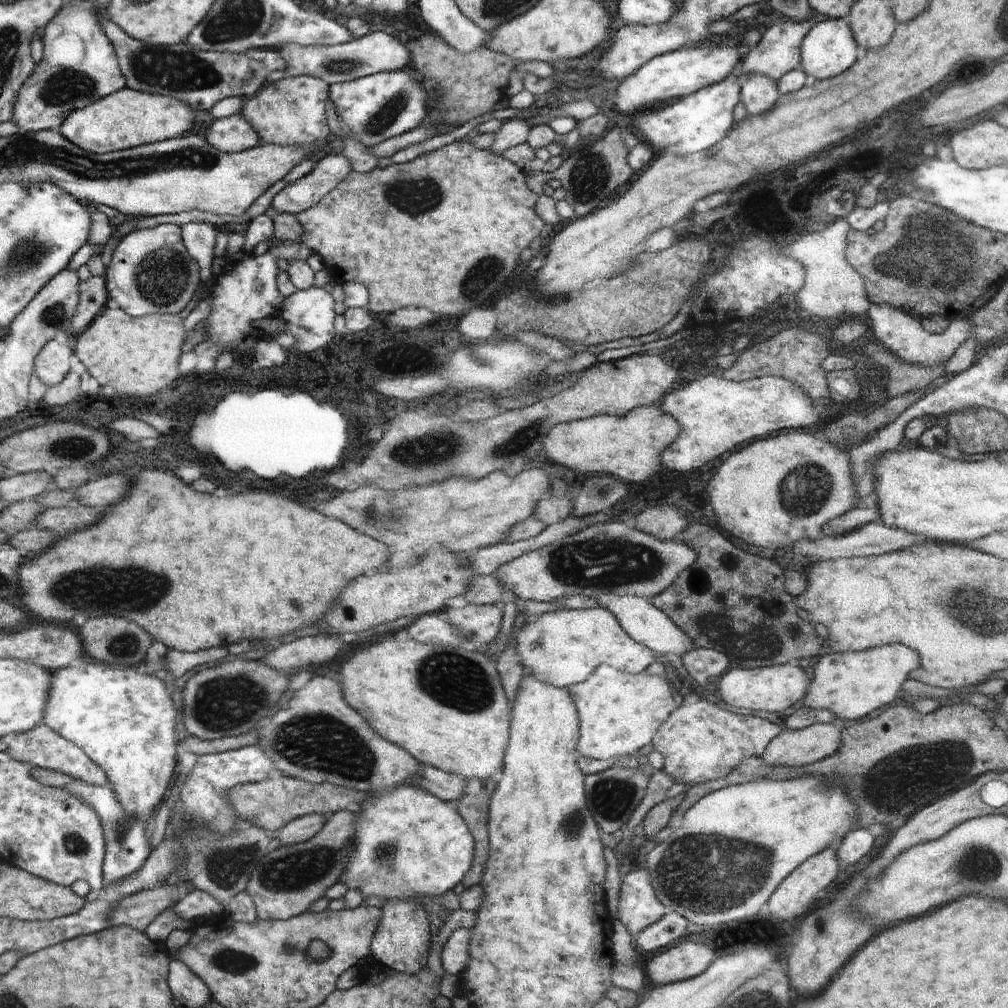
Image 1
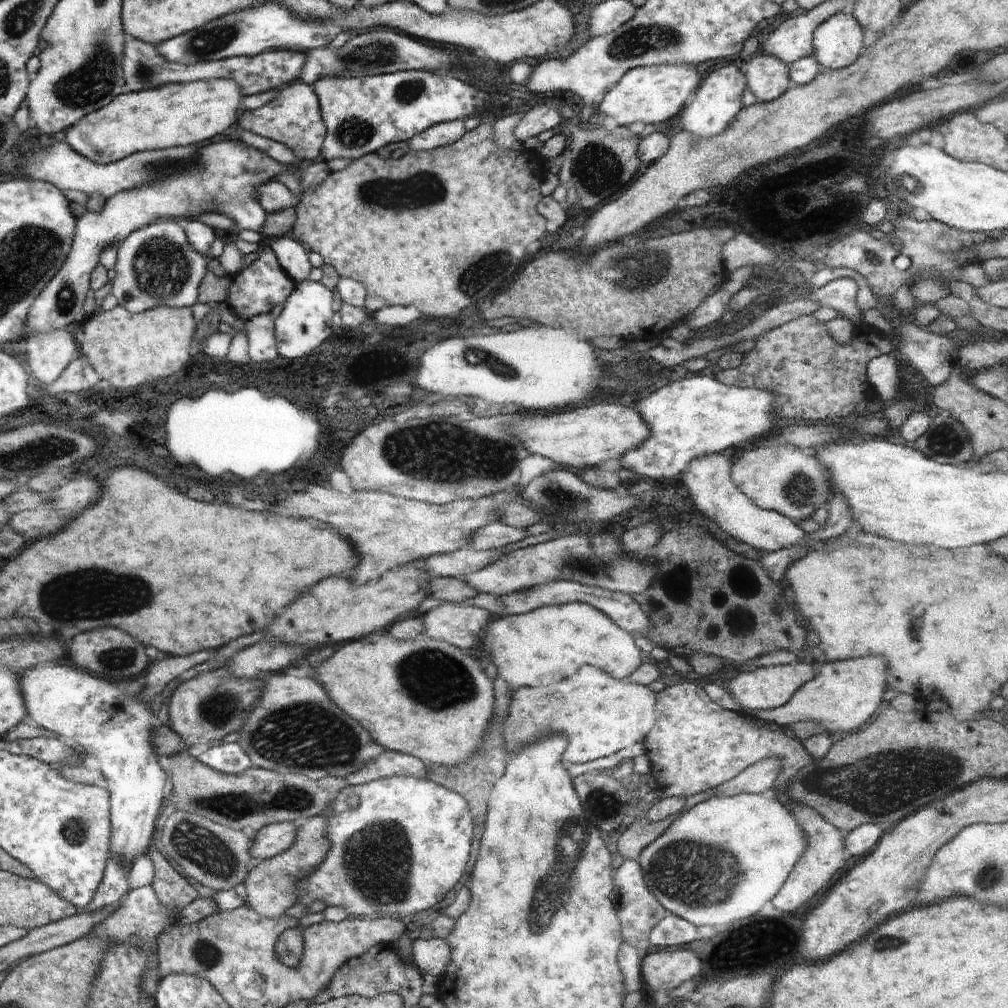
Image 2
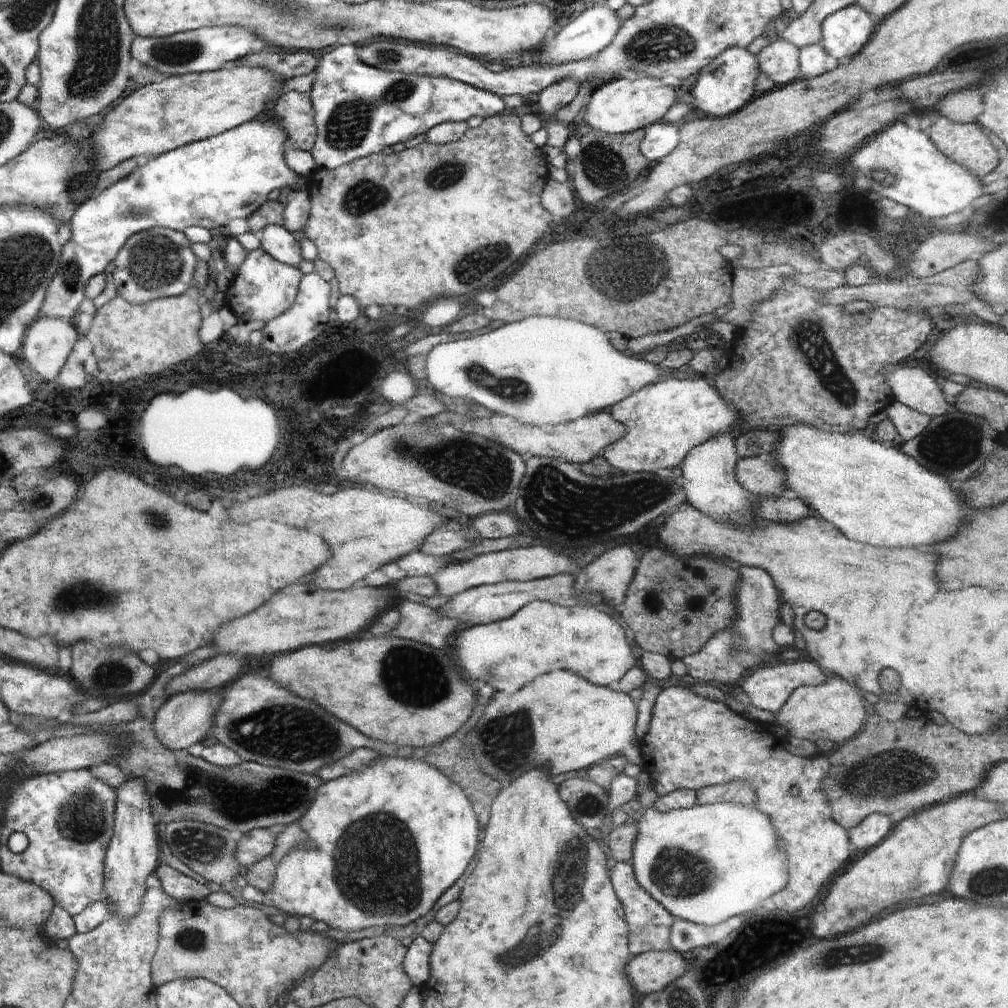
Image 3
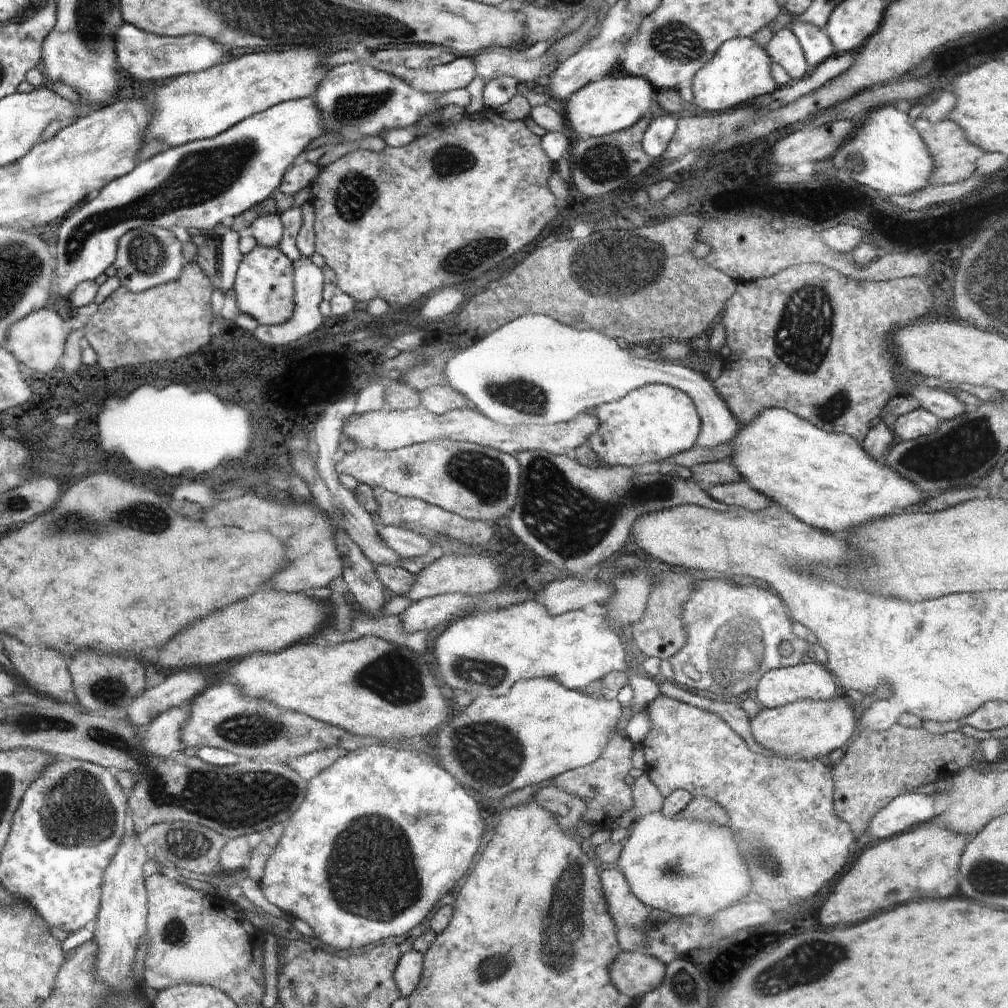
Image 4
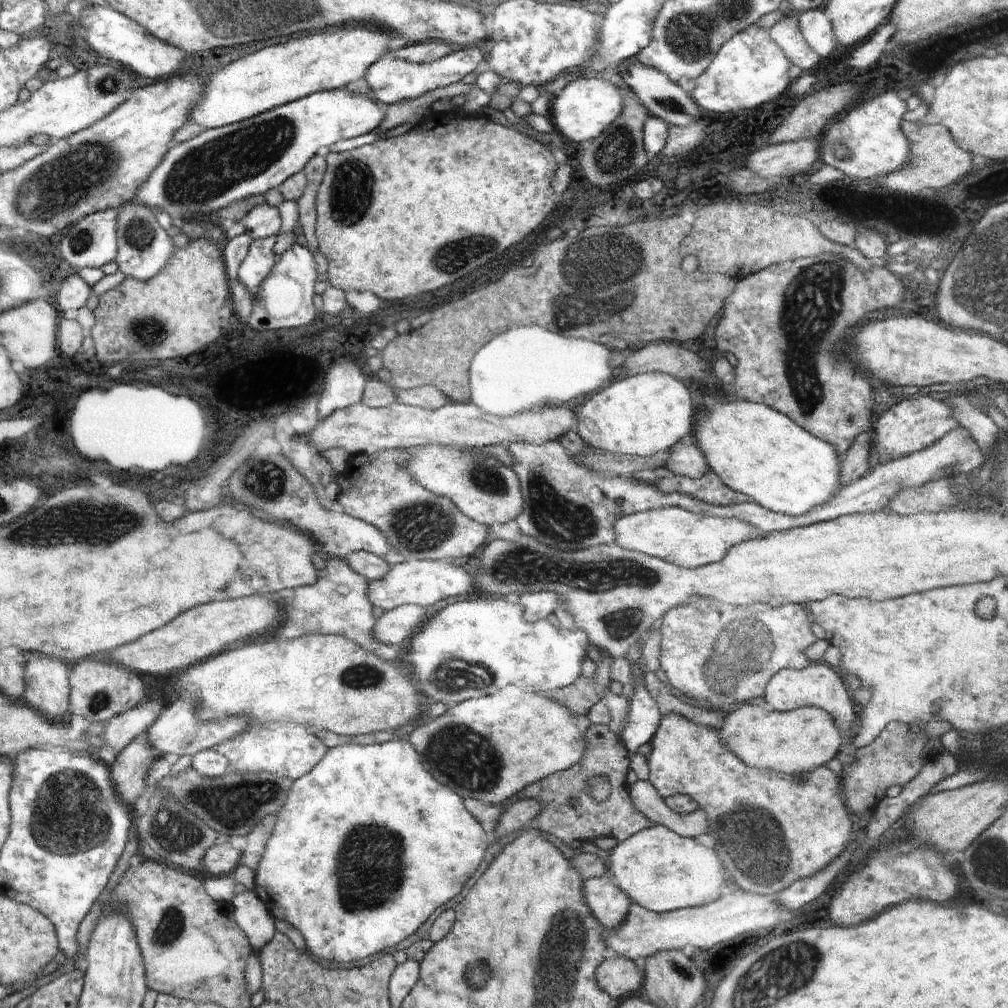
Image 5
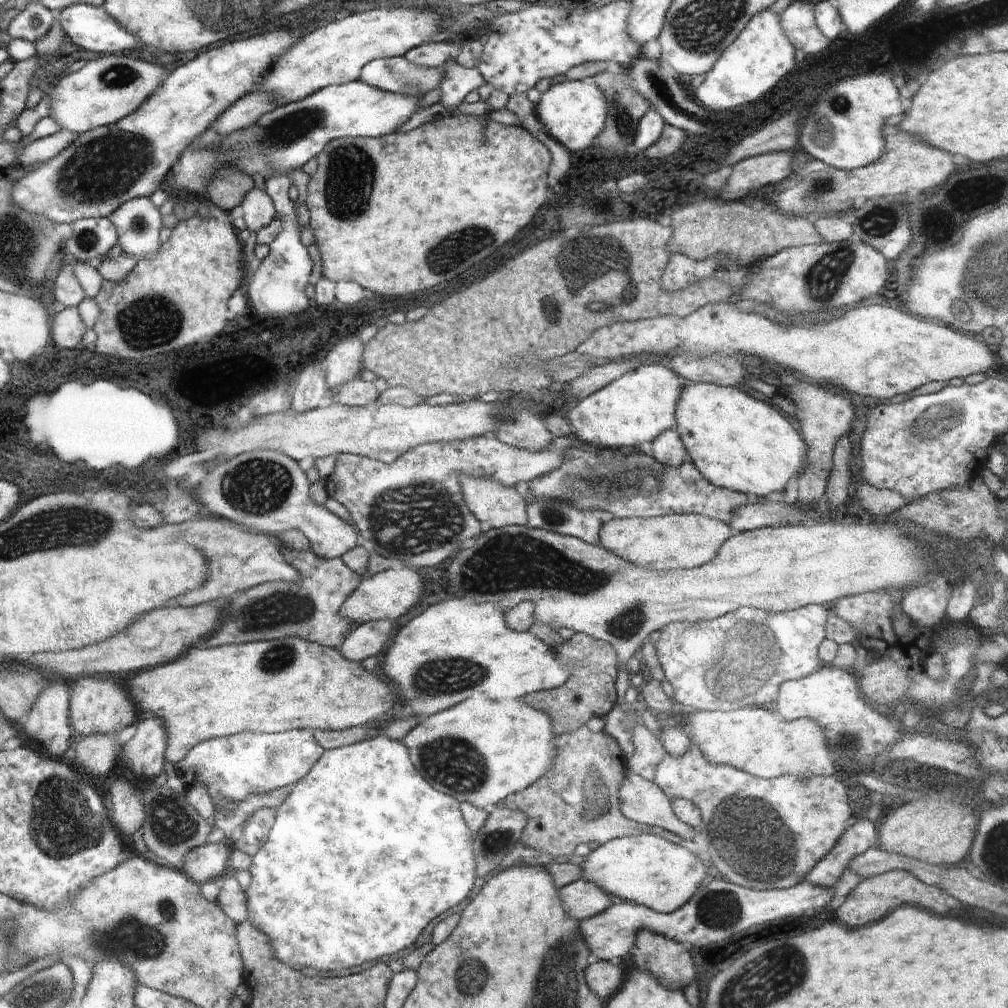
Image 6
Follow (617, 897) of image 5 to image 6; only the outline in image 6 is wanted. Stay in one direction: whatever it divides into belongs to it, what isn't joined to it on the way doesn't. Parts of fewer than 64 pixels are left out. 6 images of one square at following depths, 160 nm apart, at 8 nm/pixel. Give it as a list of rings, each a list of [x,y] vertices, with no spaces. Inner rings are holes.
[[[578,879],[561,888],[562,902],[569,916],[581,921],[600,915],[612,906],[612,897],[600,885]]]

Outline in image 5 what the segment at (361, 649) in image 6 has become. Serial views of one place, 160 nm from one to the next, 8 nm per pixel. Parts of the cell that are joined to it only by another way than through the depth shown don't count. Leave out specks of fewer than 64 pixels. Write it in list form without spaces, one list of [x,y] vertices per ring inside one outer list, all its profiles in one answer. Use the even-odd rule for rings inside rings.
[[[401,605],[384,611],[377,618],[373,639],[385,645],[405,646],[417,628],[425,622],[424,608],[418,605]]]

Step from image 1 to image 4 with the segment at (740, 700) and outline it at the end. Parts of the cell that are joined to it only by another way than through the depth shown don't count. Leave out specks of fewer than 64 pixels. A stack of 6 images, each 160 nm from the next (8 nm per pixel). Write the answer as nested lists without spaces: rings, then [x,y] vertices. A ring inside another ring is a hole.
[[[812,658],[804,659],[794,666],[769,670],[756,683],[757,685],[752,691],[752,696],[760,709],[781,707],[802,699],[829,701],[836,699],[837,696],[843,693],[843,690],[838,686],[835,676]]]

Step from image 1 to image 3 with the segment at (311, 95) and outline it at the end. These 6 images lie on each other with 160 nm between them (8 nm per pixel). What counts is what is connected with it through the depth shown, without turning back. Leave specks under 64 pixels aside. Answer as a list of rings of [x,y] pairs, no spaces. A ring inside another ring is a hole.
[[[288,91],[277,98],[274,108],[265,116],[274,119],[298,149],[309,151],[317,142],[314,114],[312,98],[308,93]]]

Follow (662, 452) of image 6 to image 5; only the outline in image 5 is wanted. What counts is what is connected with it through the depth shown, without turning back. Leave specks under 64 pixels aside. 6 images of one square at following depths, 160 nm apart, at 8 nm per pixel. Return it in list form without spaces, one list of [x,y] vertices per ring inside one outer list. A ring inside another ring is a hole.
[[[690,436],[684,440],[679,440],[671,449],[666,452],[664,461],[664,471],[670,475],[680,475],[683,477],[698,478],[704,475],[709,469],[704,453],[694,442],[686,442]]]

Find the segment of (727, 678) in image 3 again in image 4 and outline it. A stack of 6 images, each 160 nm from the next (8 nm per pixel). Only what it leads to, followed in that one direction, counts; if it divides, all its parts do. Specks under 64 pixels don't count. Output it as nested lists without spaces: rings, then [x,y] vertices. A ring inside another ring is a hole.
[[[700,579],[695,582],[693,591],[682,603],[681,623],[685,632],[685,643],[674,655],[667,659],[673,670],[671,680],[690,692],[713,698],[728,698],[738,701],[752,695],[756,681],[769,670],[794,666],[810,656],[812,645],[796,636],[792,628],[787,604],[770,588],[751,580],[742,584],[730,585],[721,579]],[[781,642],[790,642],[794,650],[790,656],[782,656],[778,651]]]

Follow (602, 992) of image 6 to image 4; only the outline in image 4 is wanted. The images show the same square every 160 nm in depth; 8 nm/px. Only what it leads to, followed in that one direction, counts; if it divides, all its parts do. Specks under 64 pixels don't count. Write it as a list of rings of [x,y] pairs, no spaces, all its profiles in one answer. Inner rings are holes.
[[[620,950],[612,964],[610,978],[622,997],[628,1000],[654,990],[663,981],[664,973],[665,964],[644,950]]]

